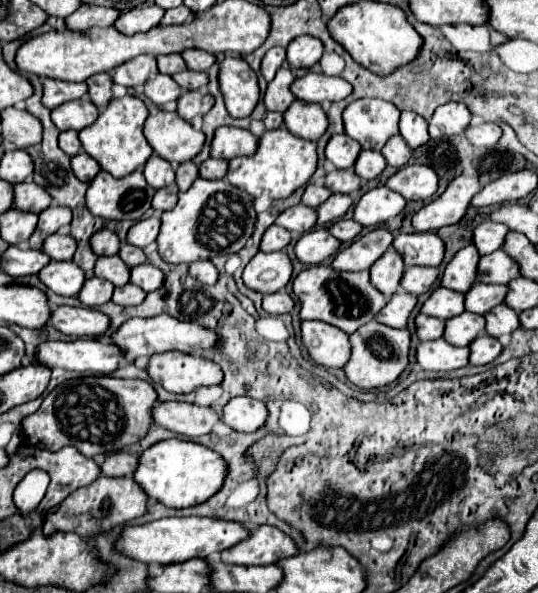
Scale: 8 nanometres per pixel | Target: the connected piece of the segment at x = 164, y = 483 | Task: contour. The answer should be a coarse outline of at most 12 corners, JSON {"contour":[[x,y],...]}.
{"contour":[[169,439],[139,455],[133,479],[181,509],[221,491],[217,451]]}

